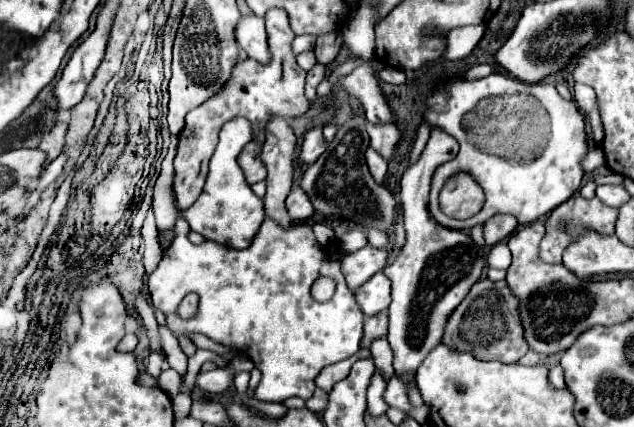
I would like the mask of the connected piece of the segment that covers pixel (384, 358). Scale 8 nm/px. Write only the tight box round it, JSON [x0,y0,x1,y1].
[369,337,393,379]

